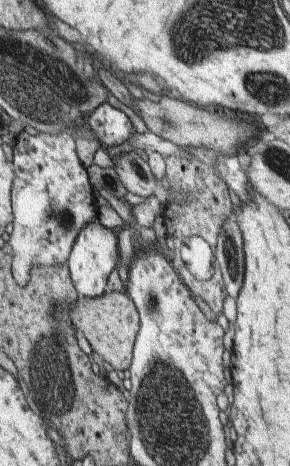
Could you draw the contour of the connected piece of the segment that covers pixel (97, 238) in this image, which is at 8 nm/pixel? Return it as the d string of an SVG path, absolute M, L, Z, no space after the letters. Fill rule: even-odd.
M92 220L78 233L67 260L70 278L79 297L94 298L102 296L106 291L106 284L110 273L118 268L120 252L118 251L117 232L95 224Z

